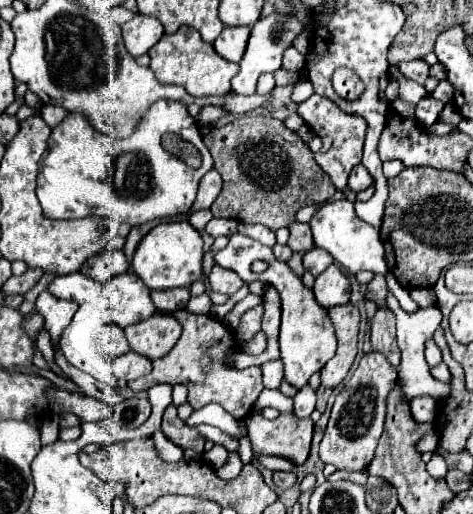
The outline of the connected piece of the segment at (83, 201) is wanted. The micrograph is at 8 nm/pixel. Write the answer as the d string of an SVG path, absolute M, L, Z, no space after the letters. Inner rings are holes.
M166 99L154 103L144 113L144 119L128 139L110 139L92 129L80 113L70 113L52 129L48 153L40 165L36 195L44 215L50 219L82 219L94 215L142 225L152 219L188 213L196 201L200 179L214 165L198 130L196 119L190 117L186 105L170 103ZM164 133L180 133L182 139L194 143L201 154L202 165L192 169L164 151L160 145Z

